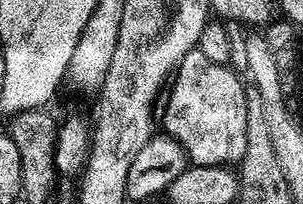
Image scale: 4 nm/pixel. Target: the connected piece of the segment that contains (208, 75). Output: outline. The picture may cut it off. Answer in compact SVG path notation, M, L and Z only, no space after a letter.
M194 49L177 68L172 87L172 100L166 109L167 134L176 138L195 165L220 166L240 162L246 149L247 117L243 80L229 66L210 61Z

